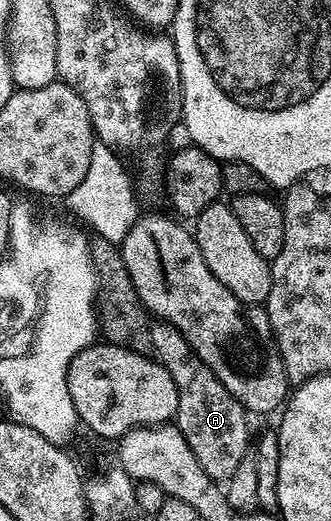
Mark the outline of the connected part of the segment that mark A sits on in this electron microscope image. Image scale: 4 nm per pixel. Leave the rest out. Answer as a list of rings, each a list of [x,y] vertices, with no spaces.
[[[156,321],[152,325],[151,335],[154,357],[169,372],[169,376],[173,376],[173,384],[177,384],[174,425],[178,426],[181,436],[185,436],[193,456],[197,458],[197,464],[201,464],[201,468],[215,482],[226,483],[233,472],[237,472],[237,464],[244,462],[249,454],[252,438],[251,426],[247,423],[248,411],[233,397],[229,388],[217,380],[209,364],[205,364],[205,360],[193,352],[189,340],[185,340],[177,328],[173,328],[170,323]]]

